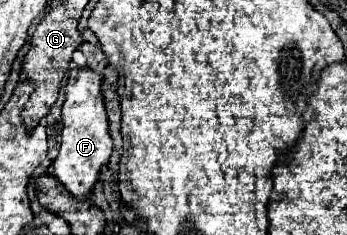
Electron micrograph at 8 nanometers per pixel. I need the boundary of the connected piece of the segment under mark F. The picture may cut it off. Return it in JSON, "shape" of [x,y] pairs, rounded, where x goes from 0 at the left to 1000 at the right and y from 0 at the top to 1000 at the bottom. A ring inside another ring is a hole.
{"shape":[[[210,289],[187,366],[187,434],[176,460],[176,630],[153,681],[153,749],[216,834],[222,851],[251,851],[291,706],[314,681],[326,638],[326,596],[314,570],[314,511],[291,409],[291,315],[256,289]]]}

